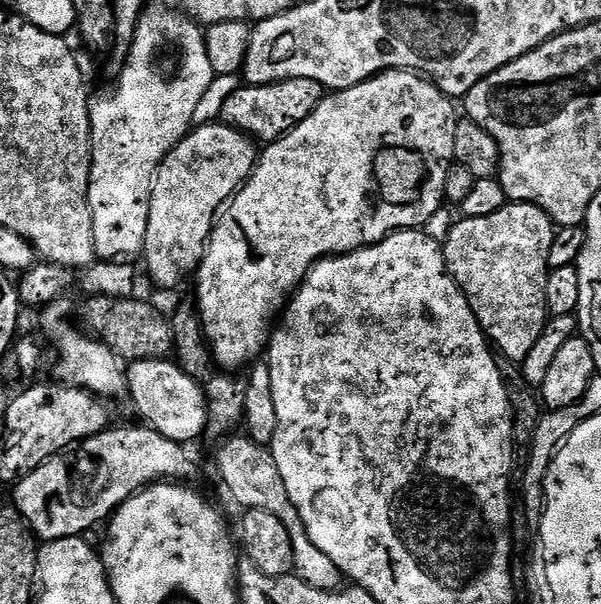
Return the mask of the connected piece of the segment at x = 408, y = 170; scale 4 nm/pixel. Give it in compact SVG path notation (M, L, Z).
M382 72L379 76L369 78L365 82L361 82L352 88L346 88L340 92L331 92L324 95L323 100L313 110L313 114L309 114L309 118L305 118L305 122L301 122L291 132L287 132L280 140L268 143L267 148L262 149L261 155L255 161L255 169L251 171L251 177L245 181L242 188L231 197L229 203L222 209L221 215L216 219L215 227L211 230L211 238L207 242L207 253L203 256L203 261L199 264L199 270L193 277L195 283L195 297L194 303L197 305L199 314L199 321L203 323L203 335L211 349L212 356L215 357L216 364L220 369L231 370L227 368L243 368L246 369L252 362L258 361L264 355L265 349L269 343L269 333L273 328L273 321L276 319L277 313L290 301L296 288L302 284L308 274L311 272L311 267L319 263L320 260L326 260L328 256L343 256L347 252L356 252L359 248L368 248L370 244L379 244L385 237L391 235L393 232L402 232L404 230L419 230L422 229L428 222L429 218L433 218L433 214L437 214L439 208L444 207L445 201L443 198L443 191L445 190L445 174L447 173L447 166L449 161L454 157L453 142L455 141L455 126L457 123L457 115L455 116L455 108L452 97L447 96L441 91L433 81L417 72Z

